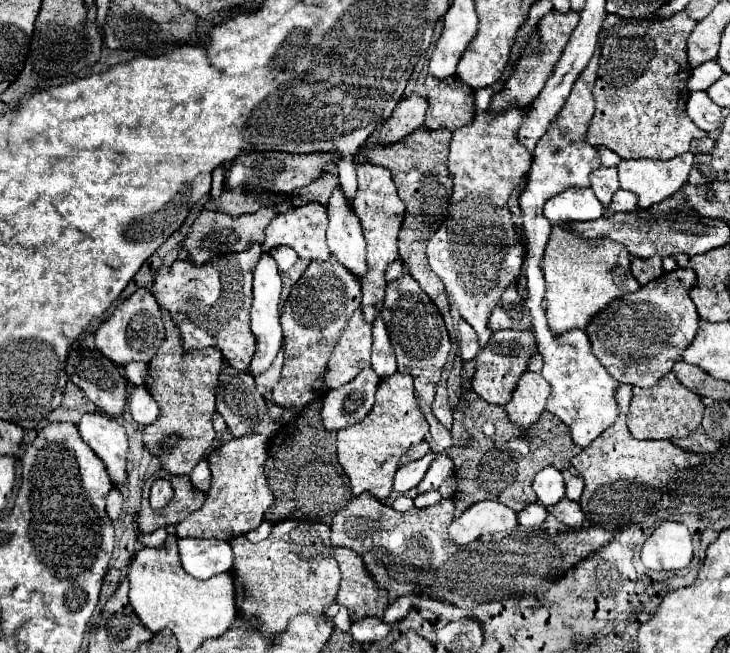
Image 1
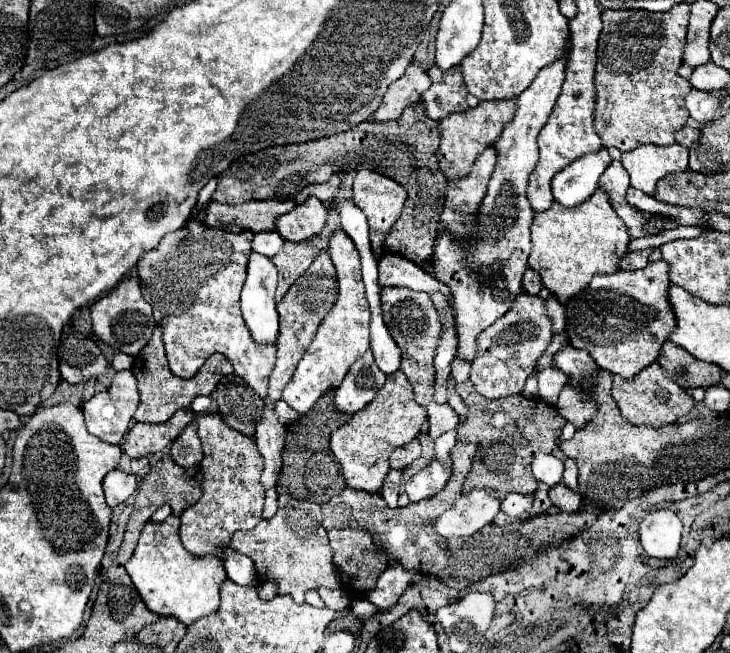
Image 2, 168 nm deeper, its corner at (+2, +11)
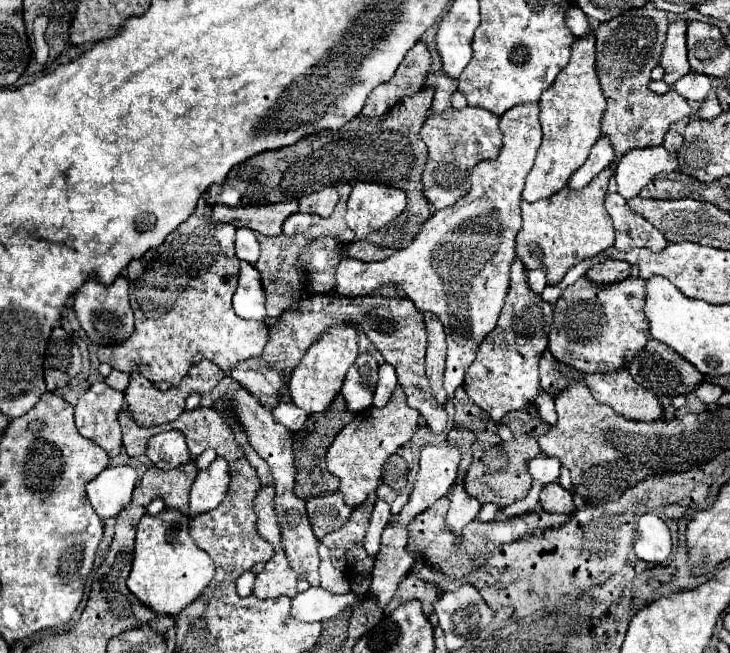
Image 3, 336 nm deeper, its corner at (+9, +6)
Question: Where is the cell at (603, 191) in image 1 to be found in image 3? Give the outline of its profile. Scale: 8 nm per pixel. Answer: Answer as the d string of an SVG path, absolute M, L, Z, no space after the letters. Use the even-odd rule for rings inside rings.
M609 193L605 197L605 207L613 219L617 249L629 251L641 247L659 253L661 249L665 249L665 245L669 245L665 235L657 231L649 221L645 221L639 213L633 213L619 193Z

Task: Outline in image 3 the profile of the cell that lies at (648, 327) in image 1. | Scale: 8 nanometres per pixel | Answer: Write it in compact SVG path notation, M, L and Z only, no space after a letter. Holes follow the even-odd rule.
M585 277L569 285L555 303L555 319L549 331L551 355L583 373L609 373L623 369L649 339L649 321L643 313L645 283L627 277L615 285L593 285Z

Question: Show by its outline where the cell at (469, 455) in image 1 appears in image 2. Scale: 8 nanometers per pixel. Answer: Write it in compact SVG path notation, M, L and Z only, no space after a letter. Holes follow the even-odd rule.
M466 380L464 384L456 386L456 392L462 400L470 406L468 416L458 426L458 442L476 444L476 456L472 460L472 470L466 476L462 492L470 492L476 488L492 488L504 500L510 492L518 494L534 494L538 488L536 478L532 476L530 464L538 452L552 454L556 446L556 438L560 436L562 428L568 424L552 404L546 404L540 398L526 400L524 396L510 396L500 400L488 400L476 392L476 388ZM494 412L504 412L504 426L494 428L490 416Z

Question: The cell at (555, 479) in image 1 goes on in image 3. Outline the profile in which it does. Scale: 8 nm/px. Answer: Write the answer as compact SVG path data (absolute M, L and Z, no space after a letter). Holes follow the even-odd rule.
M539 455L529 463L529 473L533 475L535 481L539 481L541 485L549 485L555 483L559 477L559 469L561 463L555 457L547 457L547 455Z

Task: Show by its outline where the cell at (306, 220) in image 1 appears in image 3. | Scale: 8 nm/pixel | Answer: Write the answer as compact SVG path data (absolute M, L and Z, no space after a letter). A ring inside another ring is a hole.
M295 213L293 217L287 217L283 223L283 233L293 235L293 233L303 233L311 227L311 215L305 213Z

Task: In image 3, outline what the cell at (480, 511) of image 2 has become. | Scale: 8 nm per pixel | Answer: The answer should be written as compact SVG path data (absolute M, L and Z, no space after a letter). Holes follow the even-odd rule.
M459 481L453 483L451 493L449 493L449 501L451 501L451 507L449 507L449 515L447 515L447 525L455 533L459 533L467 523L477 519L481 505L477 499L467 495L467 491L463 489L463 485Z

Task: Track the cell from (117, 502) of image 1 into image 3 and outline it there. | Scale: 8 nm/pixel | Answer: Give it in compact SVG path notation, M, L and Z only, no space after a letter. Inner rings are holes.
M113 465L101 471L89 485L87 497L101 519L117 517L131 501L137 471L129 465Z

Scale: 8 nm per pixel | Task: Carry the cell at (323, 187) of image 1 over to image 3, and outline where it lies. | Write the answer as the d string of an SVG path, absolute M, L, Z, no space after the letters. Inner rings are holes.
M325 187L319 193L311 193L299 201L299 211L301 213L315 213L321 217L329 217L339 201L339 195L335 187Z

